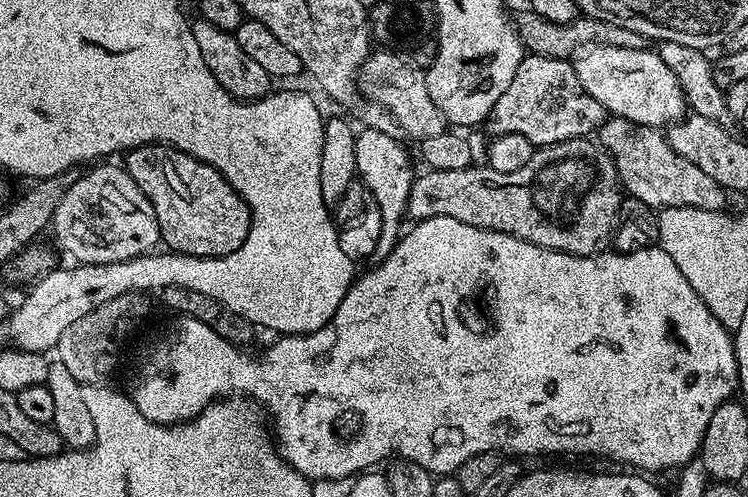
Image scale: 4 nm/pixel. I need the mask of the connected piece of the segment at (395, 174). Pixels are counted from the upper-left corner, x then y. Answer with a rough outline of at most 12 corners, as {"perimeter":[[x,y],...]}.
{"perimeter":[[364,128],[354,172],[382,214],[375,255],[402,235],[412,160],[399,139]]}

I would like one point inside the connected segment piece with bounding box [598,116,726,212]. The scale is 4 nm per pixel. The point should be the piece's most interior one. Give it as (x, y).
(651, 172)

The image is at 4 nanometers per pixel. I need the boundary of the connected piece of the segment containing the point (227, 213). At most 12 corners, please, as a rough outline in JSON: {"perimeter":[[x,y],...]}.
{"perimeter":[[166,144],[122,166],[163,247],[234,254],[252,216],[214,166]]}

